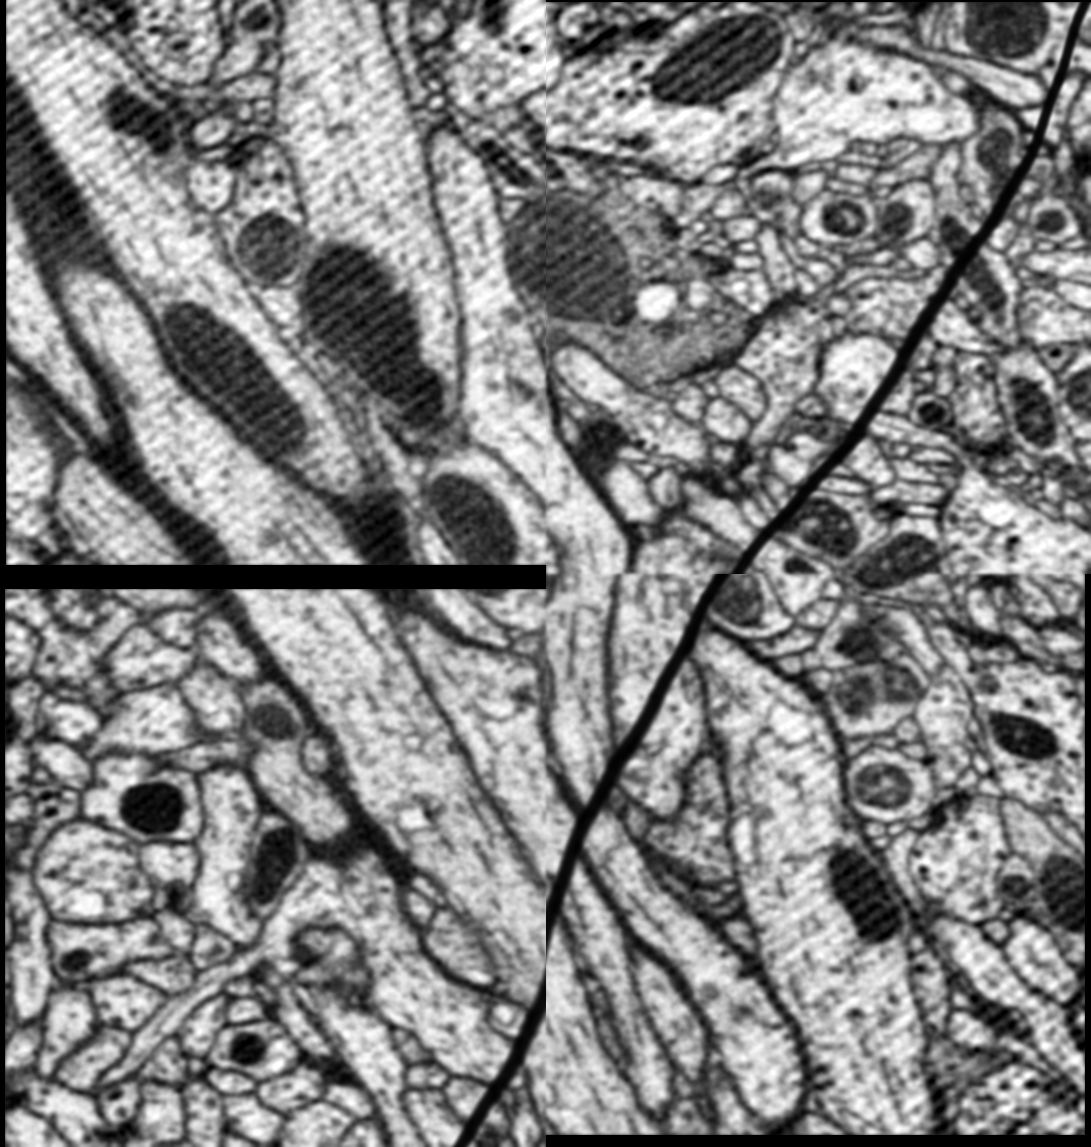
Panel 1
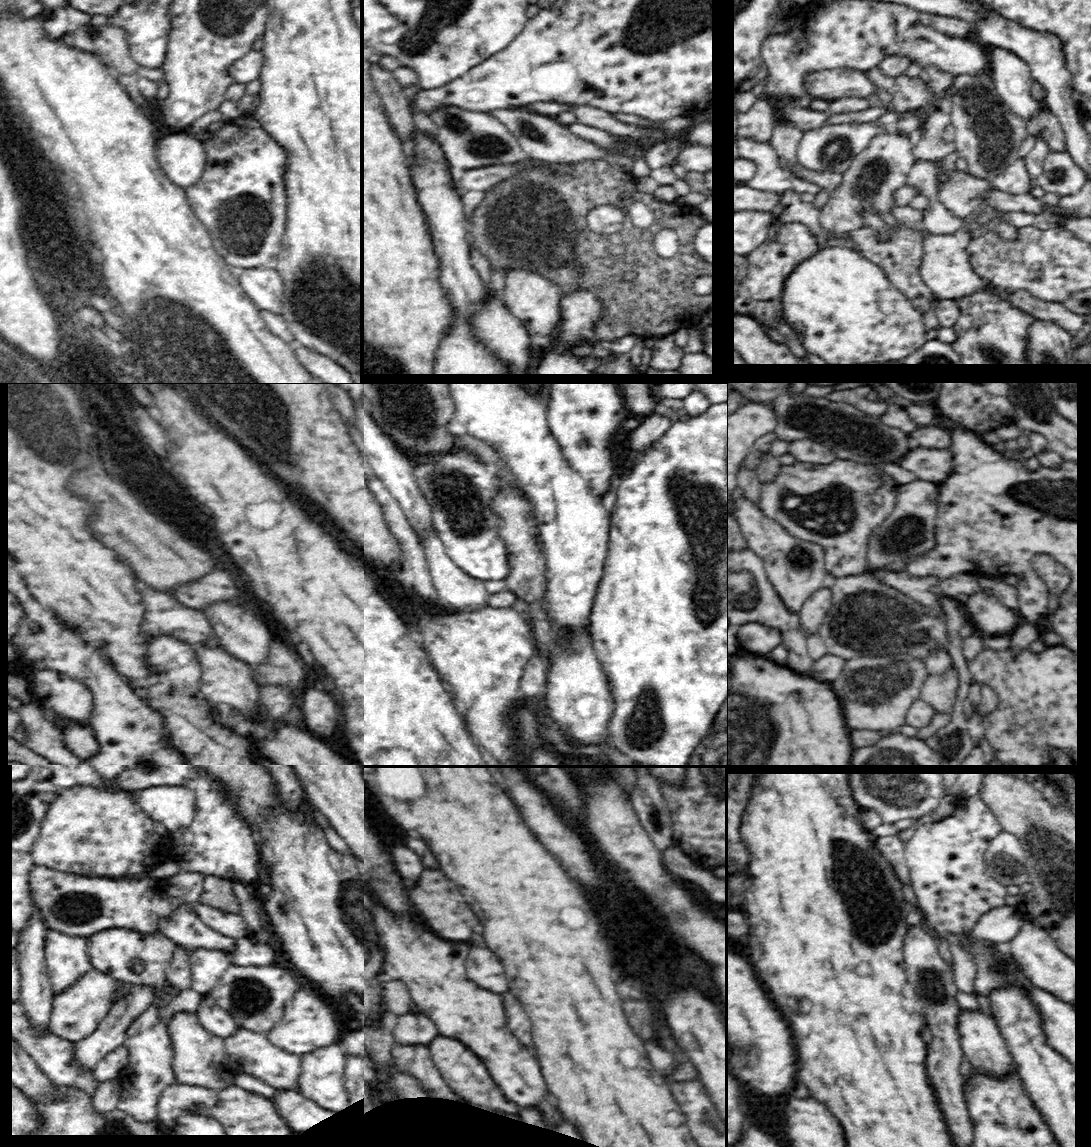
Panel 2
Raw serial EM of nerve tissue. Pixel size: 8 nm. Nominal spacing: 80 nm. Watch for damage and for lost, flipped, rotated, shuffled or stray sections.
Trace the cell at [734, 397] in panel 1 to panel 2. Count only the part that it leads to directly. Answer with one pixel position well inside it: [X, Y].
[852, 435]

